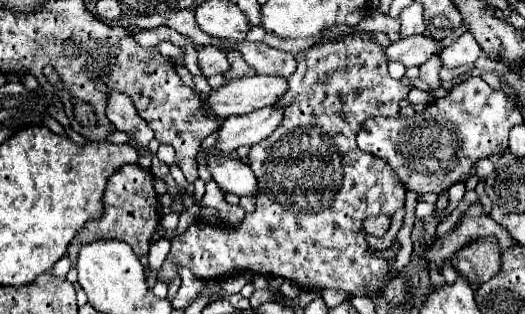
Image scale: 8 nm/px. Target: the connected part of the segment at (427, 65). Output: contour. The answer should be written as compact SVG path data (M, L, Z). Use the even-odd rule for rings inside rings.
M434 54L428 62L424 62L424 64L420 66L420 78L422 78L432 90L436 90L436 88L440 86L440 76L438 76L440 66L442 66L442 62L440 62L440 58L438 58L436 54Z

